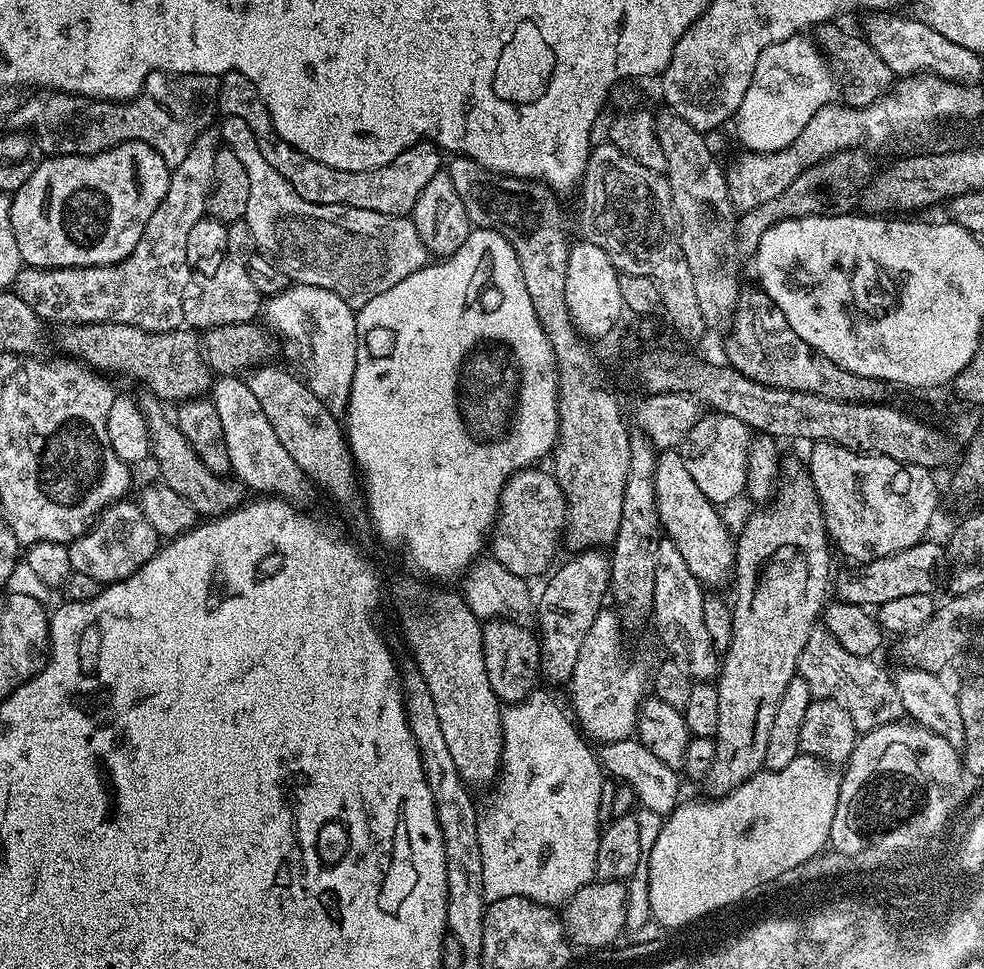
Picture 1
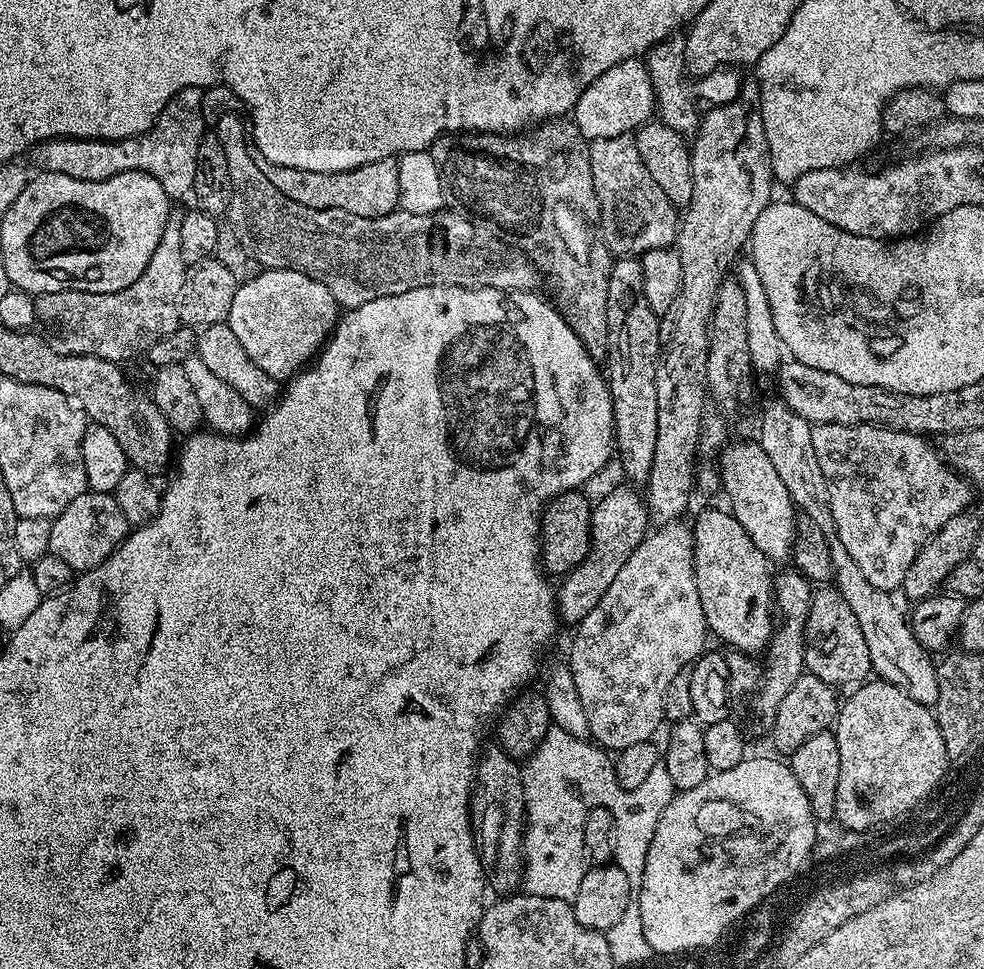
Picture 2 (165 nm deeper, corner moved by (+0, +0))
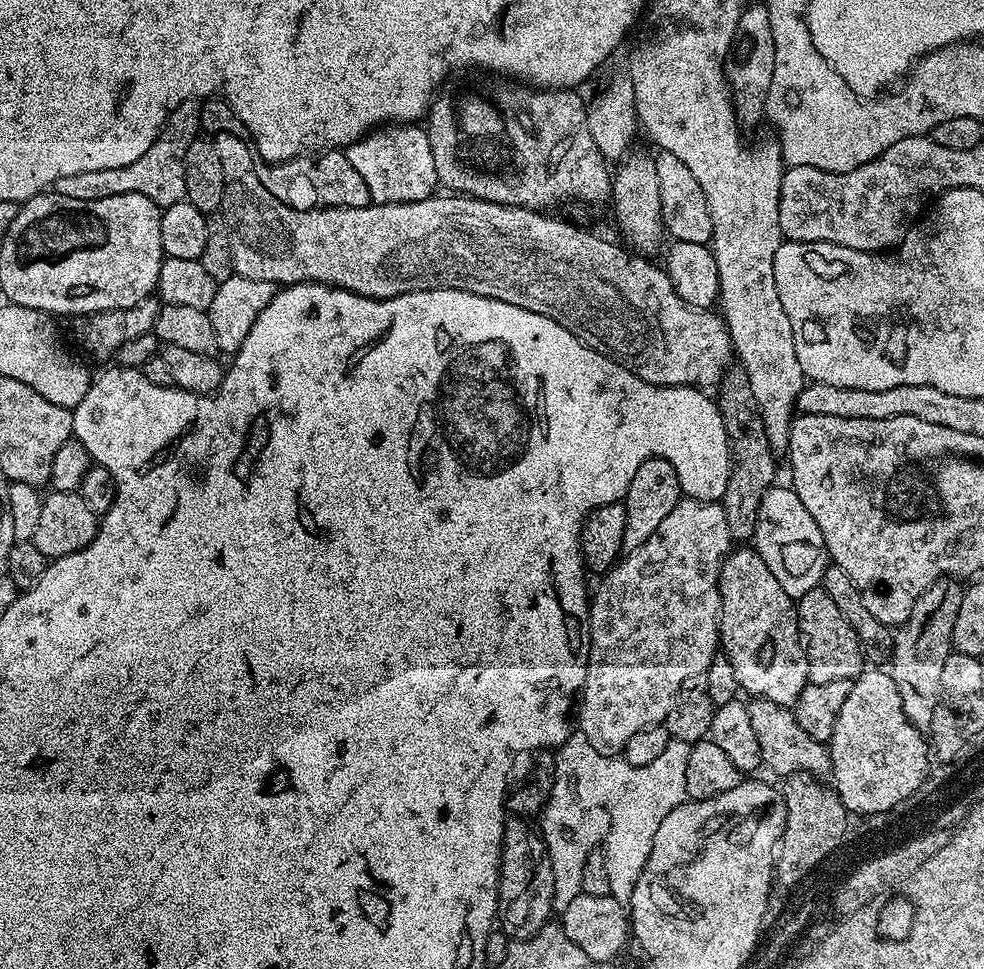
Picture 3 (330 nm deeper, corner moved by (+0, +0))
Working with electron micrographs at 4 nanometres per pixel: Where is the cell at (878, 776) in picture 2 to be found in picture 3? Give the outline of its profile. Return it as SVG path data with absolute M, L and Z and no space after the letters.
M872 666L860 673L852 681L852 689L846 698L842 711L838 713L838 722L834 725L834 734L828 741L828 757L832 759L830 769L831 783L834 785L844 809L855 808L861 812L872 812L888 808L900 797L908 795L920 781L926 779L930 771L930 744L925 733L916 728L906 718L902 710L902 698L898 695L898 686L894 686L891 671L880 666Z

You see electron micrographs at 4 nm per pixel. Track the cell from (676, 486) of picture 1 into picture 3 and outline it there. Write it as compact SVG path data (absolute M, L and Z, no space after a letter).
M736 546L724 558L720 567L720 643L723 655L728 657L730 666L738 678L741 689L752 698L769 700L789 706L804 687L810 683L808 678L808 654L800 634L800 619L796 616L796 604L793 597L782 590L778 578L770 574L770 566L762 562L755 547Z

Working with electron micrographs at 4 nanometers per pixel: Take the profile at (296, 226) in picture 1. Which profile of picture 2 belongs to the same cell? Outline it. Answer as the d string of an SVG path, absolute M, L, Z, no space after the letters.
M225 114L216 119L214 131L214 138L226 154L226 166L230 166L232 201L226 213L227 223L236 229L238 238L242 238L252 257L265 269L301 271L317 279L333 292L341 309L366 306L366 302L374 302L374 298L406 294L406 290L435 284L459 288L497 288L503 292L531 292L537 287L536 267L524 253L510 247L495 232L459 211L410 214L397 210L382 218L358 218L358 214L346 214L346 210L310 210L310 206L290 202L290 198L286 198L286 194L282 194L278 186L273 186L262 170L258 170L256 156L246 135L245 121L243 124L236 114Z

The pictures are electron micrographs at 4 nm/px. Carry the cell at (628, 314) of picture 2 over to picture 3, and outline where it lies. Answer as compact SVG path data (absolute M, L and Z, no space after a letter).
M629 151L619 163L620 169L615 169L612 176L612 195L610 208L616 211L616 224L624 235L623 243L633 253L644 258L652 258L656 251L659 253L660 239L665 239L664 223L660 220L662 202L658 198L658 170L655 155L650 151Z

